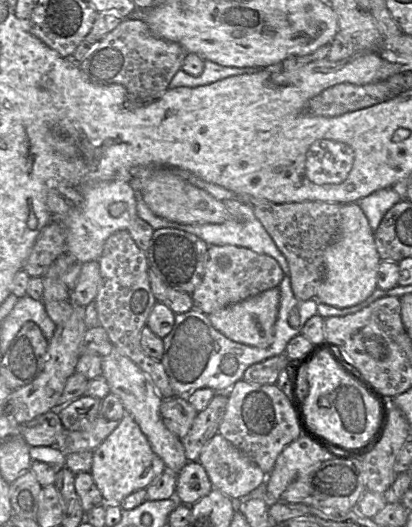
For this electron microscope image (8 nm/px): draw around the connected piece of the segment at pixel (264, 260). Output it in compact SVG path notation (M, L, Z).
M209 246L203 278L191 294L193 307L206 315L211 315L229 305L277 288L284 276L278 262L269 255L240 246Z

